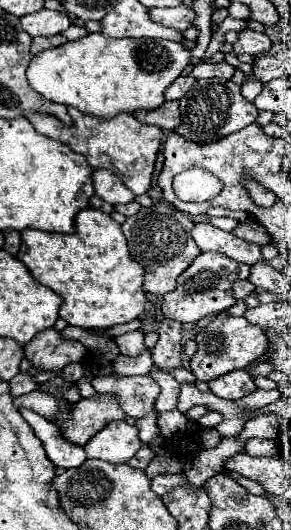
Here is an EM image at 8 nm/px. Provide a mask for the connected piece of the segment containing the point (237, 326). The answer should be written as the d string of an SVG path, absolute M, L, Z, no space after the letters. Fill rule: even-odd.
M220 314L204 330L200 330L196 334L196 342L198 342L198 352L190 360L190 368L198 382L212 382L214 378L224 376L232 370L246 368L248 364L258 360L268 348L268 340L262 330L248 324L244 318L234 318L226 314Z

